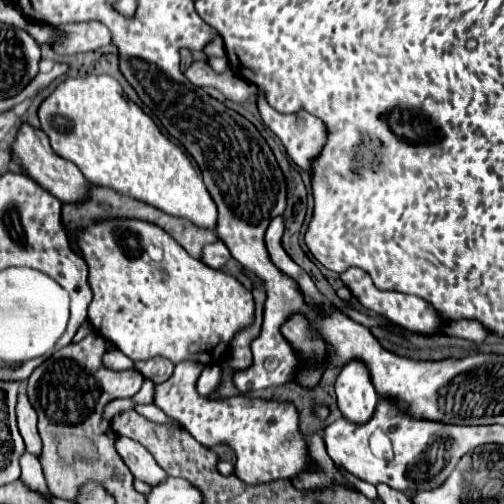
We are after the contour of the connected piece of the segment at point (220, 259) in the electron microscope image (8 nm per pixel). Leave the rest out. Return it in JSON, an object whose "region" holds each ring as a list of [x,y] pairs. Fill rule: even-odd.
{"region":[[[216,240],[214,244],[208,244],[204,246],[204,256],[202,256],[202,262],[208,264],[210,268],[222,268],[228,260],[230,260],[230,252],[228,252],[228,246],[222,242],[222,240]]]}

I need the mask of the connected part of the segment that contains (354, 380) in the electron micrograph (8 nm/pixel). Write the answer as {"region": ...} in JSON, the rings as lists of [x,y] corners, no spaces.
{"region":[[[352,360],[352,364],[346,364],[340,370],[334,388],[338,408],[346,420],[356,424],[370,420],[378,404],[378,394],[372,388],[372,380],[368,380],[368,368],[364,368],[360,360]]]}

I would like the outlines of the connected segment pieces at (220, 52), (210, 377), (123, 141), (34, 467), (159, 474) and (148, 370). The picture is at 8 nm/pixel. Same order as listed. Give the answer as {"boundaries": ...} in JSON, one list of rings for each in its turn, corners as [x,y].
{"boundaries":[[[[216,34],[216,40],[212,40],[212,44],[206,44],[204,54],[206,56],[224,56],[224,42],[222,42],[220,34]]],[[[214,364],[214,366],[206,366],[202,370],[202,374],[200,374],[198,382],[196,382],[196,390],[198,390],[200,396],[210,396],[210,394],[218,392],[220,384],[222,384],[222,374],[220,374],[218,366]]],[[[66,78],[40,104],[38,116],[42,130],[50,138],[52,150],[74,162],[92,184],[104,184],[104,188],[134,196],[170,216],[186,218],[200,228],[216,230],[216,204],[190,156],[178,144],[168,140],[136,102],[124,96],[116,78]]],[[[26,452],[20,458],[20,466],[22,466],[22,476],[20,478],[24,480],[24,484],[28,488],[32,488],[32,490],[42,492],[44,496],[50,496],[46,480],[44,480],[44,474],[42,474],[42,468],[40,468],[40,462],[36,460],[36,456],[32,456],[32,454]]],[[[120,436],[116,440],[116,450],[122,456],[122,460],[128,464],[128,468],[132,470],[134,478],[138,478],[150,486],[160,484],[168,478],[168,474],[156,464],[154,456],[140,442]]],[[[152,358],[152,360],[146,360],[146,362],[136,362],[136,370],[142,372],[142,376],[160,384],[160,382],[164,382],[172,376],[174,364],[164,360],[164,358]]]]}

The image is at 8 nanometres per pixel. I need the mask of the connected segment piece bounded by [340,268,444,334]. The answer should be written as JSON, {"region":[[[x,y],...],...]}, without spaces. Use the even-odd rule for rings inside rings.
{"region":[[[348,268],[344,274],[340,274],[340,278],[344,280],[344,284],[352,290],[352,294],[368,308],[368,310],[374,310],[382,316],[386,316],[388,320],[392,320],[394,324],[400,324],[408,330],[414,330],[414,332],[424,332],[424,334],[432,334],[436,332],[438,328],[444,326],[444,318],[440,318],[440,312],[432,310],[432,306],[428,306],[428,302],[424,298],[418,298],[418,296],[412,296],[412,294],[400,294],[400,292],[384,292],[384,290],[378,290],[372,282],[372,278],[362,272],[362,268]]]}

